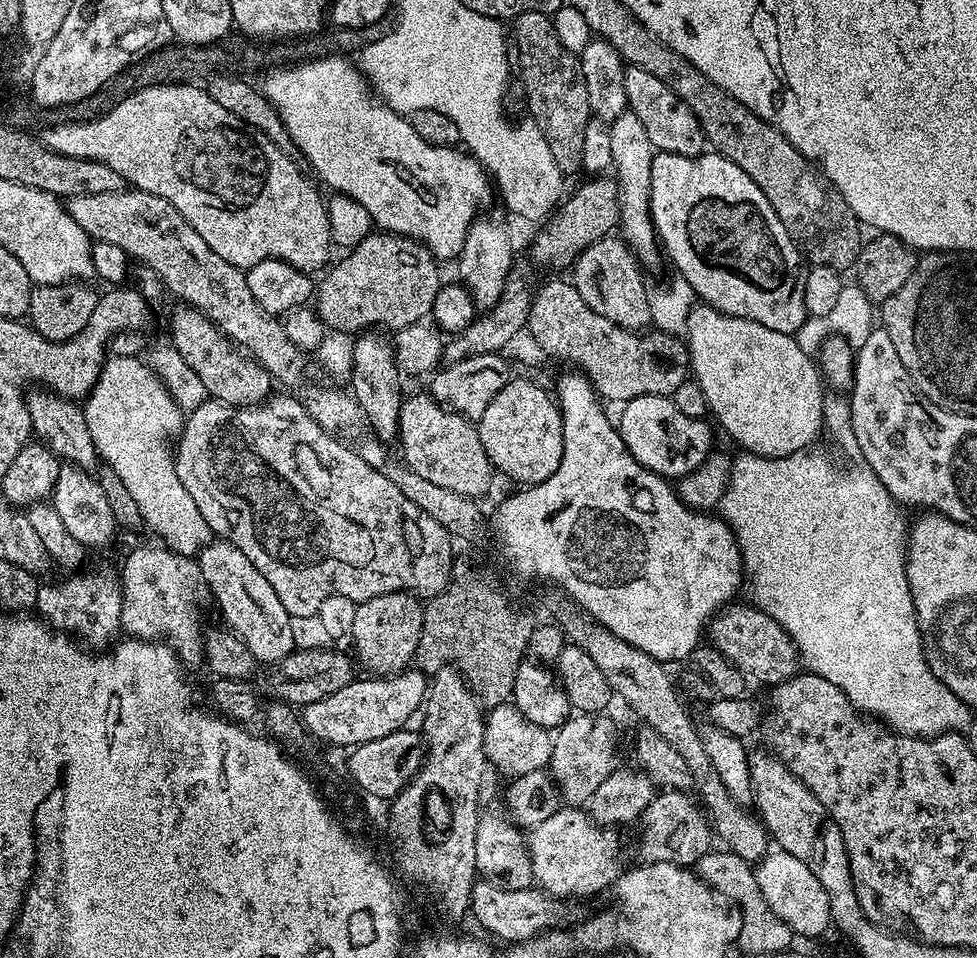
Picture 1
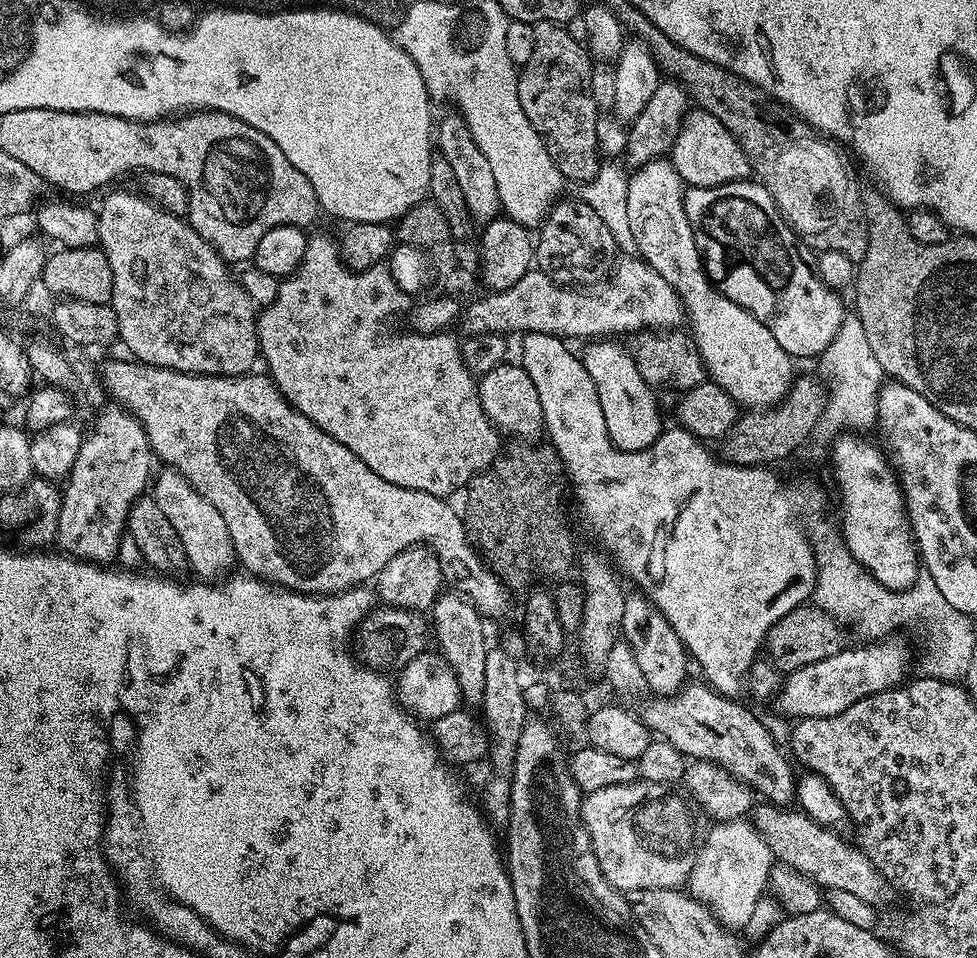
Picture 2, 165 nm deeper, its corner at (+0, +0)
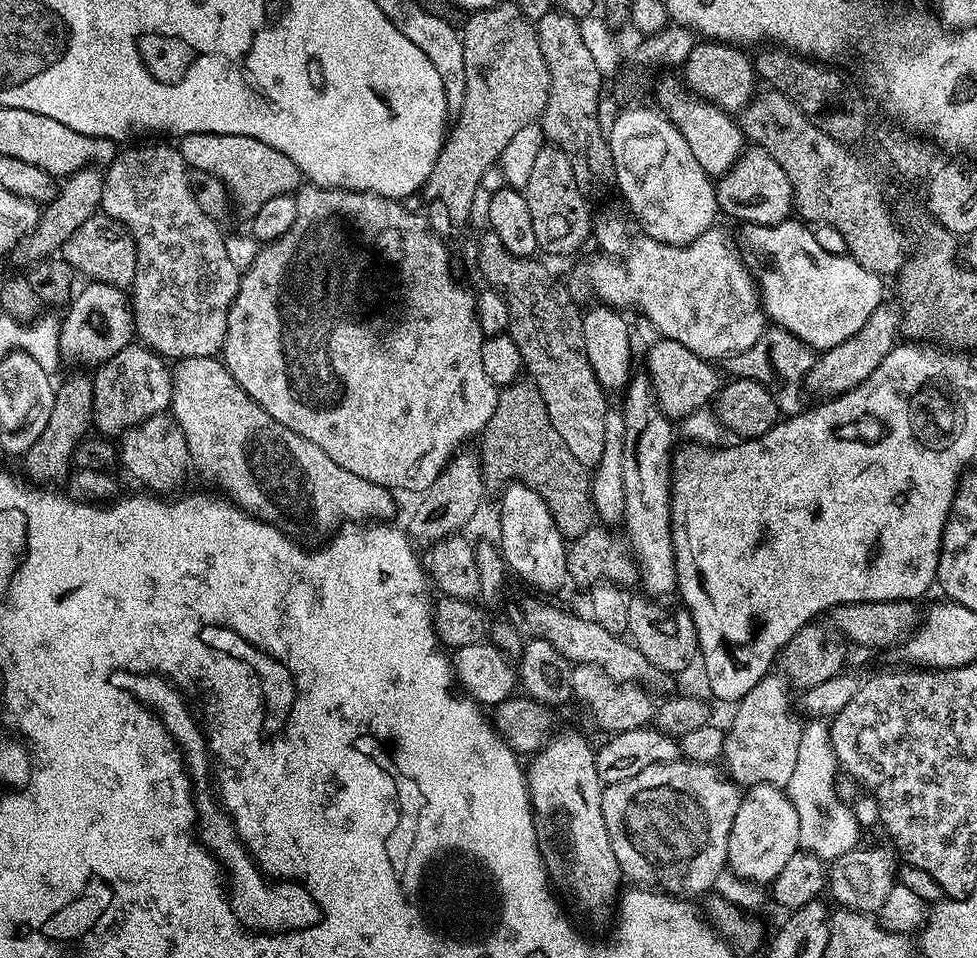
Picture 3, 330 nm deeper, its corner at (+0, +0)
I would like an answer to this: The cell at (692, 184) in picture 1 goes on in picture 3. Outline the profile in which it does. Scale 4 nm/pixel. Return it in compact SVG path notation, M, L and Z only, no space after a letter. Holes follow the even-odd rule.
M789 218L781 224L744 224L741 229L738 251L756 282L765 317L775 327L784 328L797 336L809 348L823 350L846 342L846 338L858 334L866 318L870 318L870 314L885 303L885 281L882 277L866 270L866 266L858 266L853 256L826 254L826 250L818 246L818 238L814 238L812 228L807 223Z

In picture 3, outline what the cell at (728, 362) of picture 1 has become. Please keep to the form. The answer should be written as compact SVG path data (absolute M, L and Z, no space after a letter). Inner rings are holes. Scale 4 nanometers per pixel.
M628 106L616 116L612 128L607 129L608 145L614 158L616 188L624 195L623 203L627 211L640 219L643 235L663 244L689 244L694 242L706 229L717 223L718 205L716 203L716 185L713 177L698 164L683 134L672 121L655 107Z

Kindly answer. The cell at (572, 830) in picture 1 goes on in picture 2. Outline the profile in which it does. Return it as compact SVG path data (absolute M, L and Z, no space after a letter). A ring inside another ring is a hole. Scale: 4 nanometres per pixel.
M637 778L630 784L594 790L581 799L580 817L590 834L598 866L602 866L606 882L619 892L679 889L687 883L698 855L698 836L696 840L693 805L677 792L667 784Z

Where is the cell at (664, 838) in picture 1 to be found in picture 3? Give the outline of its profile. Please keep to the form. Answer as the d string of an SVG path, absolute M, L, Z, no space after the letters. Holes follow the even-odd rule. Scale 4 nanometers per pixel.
M769 674L735 705L736 713L732 716L732 725L727 725L724 736L722 768L736 784L773 784L775 788L787 789L790 777L794 774L794 766L798 762L798 742L802 742L805 725L801 713L794 707L794 696L792 698L791 694L793 695L790 685L783 675Z

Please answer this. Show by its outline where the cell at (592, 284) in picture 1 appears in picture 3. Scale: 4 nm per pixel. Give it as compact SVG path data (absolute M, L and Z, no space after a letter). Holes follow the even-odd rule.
M546 146L538 150L538 158L534 161L530 182L522 189L526 198L526 206L530 206L530 219L534 221L534 238L537 249L541 253L549 252L552 256L568 256L576 252L593 235L593 209L588 209L589 197L578 190L578 182L574 182L574 170L570 170L570 162L562 150Z

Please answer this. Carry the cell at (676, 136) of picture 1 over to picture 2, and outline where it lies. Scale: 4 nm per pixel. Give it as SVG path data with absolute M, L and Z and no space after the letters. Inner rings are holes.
M693 107L684 118L680 133L674 138L670 159L674 170L678 170L688 188L722 186L735 180L746 180L753 175L750 162L740 142L714 118L714 114Z

